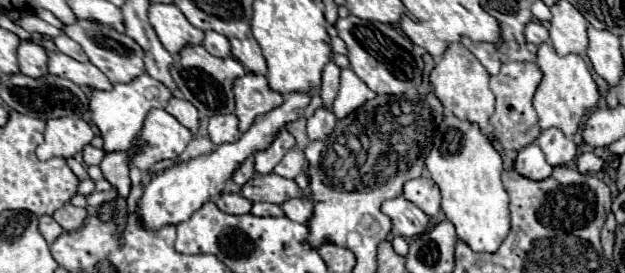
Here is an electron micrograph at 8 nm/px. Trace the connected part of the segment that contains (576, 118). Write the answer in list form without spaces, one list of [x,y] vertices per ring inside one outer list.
[[[544,43],[538,47],[536,63],[540,65],[540,69],[544,73],[544,81],[538,85],[538,91],[534,95],[534,109],[538,113],[540,127],[542,129],[556,127],[566,137],[572,137],[580,129],[586,111],[592,109],[600,99],[598,87],[588,71],[588,65],[580,55],[560,57],[550,43]]]

